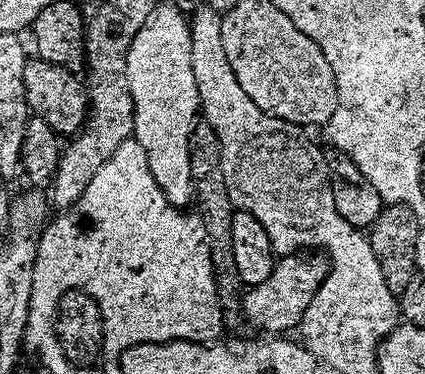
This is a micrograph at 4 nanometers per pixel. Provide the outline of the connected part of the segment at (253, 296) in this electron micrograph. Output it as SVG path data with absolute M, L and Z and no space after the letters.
M295 252L278 258L273 273L261 285L248 288L240 296L242 316L257 328L269 332L269 335L287 333L287 330L294 330L302 322L305 309L312 303L317 289L330 271L326 260L316 261L313 257L305 260L303 257Z

